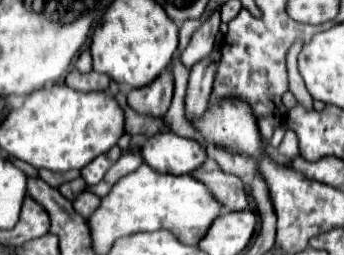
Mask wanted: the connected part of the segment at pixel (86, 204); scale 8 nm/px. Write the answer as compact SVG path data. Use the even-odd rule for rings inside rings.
M80 194L80 196L72 202L72 206L74 206L74 210L76 210L78 214L82 214L84 218L88 218L90 212L96 210L98 202L100 202L100 198L96 198L96 196L92 196L92 194Z

